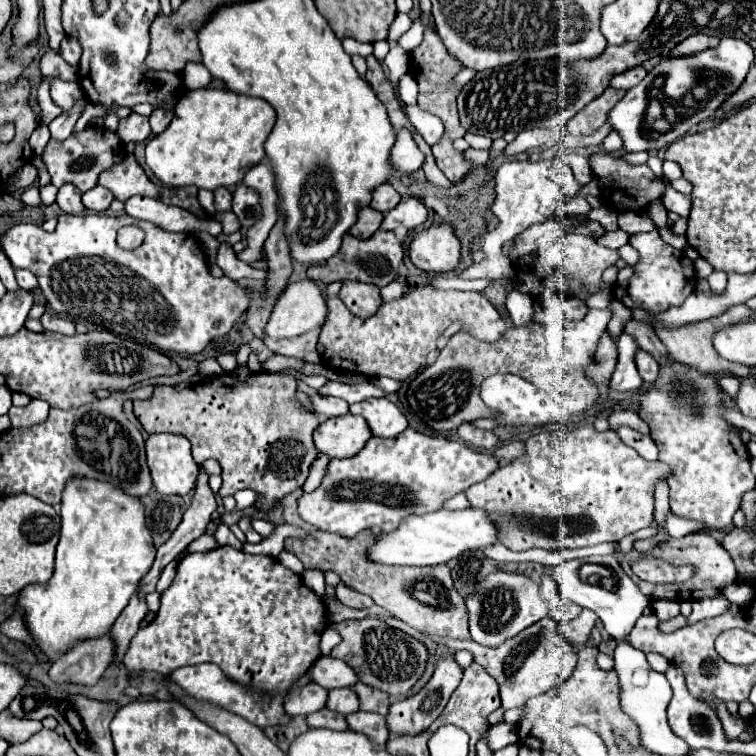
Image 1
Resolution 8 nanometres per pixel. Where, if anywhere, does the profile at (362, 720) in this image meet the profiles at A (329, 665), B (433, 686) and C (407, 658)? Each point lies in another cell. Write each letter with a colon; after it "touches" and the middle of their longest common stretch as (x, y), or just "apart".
A: apart
B: touches (387, 724)
C: apart

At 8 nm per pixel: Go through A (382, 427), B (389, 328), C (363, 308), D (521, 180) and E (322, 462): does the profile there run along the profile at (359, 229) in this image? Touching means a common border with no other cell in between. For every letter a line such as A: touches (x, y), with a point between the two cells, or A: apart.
A: apart
B: apart
C: apart
D: apart
E: apart

